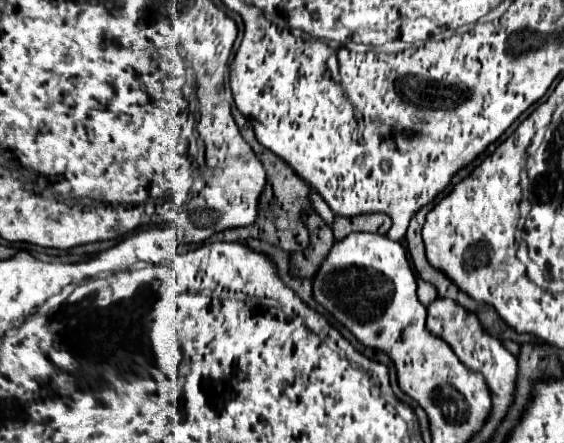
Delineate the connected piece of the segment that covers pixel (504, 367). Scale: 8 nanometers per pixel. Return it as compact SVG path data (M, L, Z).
M433 300L429 304L429 322L427 322L427 330L439 338L443 338L453 352L459 356L459 360L471 370L481 372L491 388L491 396L493 396L493 414L489 418L491 426L499 426L507 414L507 410L511 408L513 400L515 400L515 384L517 384L517 376L519 376L519 368L517 368L517 358L503 348L503 344L499 340L495 340L493 336L489 336L481 322L475 318L475 314L467 312L463 306L455 304L453 300Z

